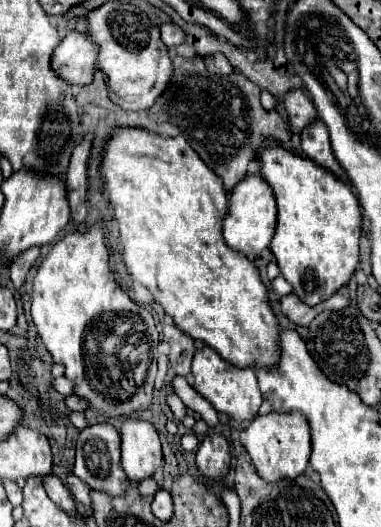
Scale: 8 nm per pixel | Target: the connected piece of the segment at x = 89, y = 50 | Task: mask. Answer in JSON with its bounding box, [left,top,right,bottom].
[52,32,96,86]

